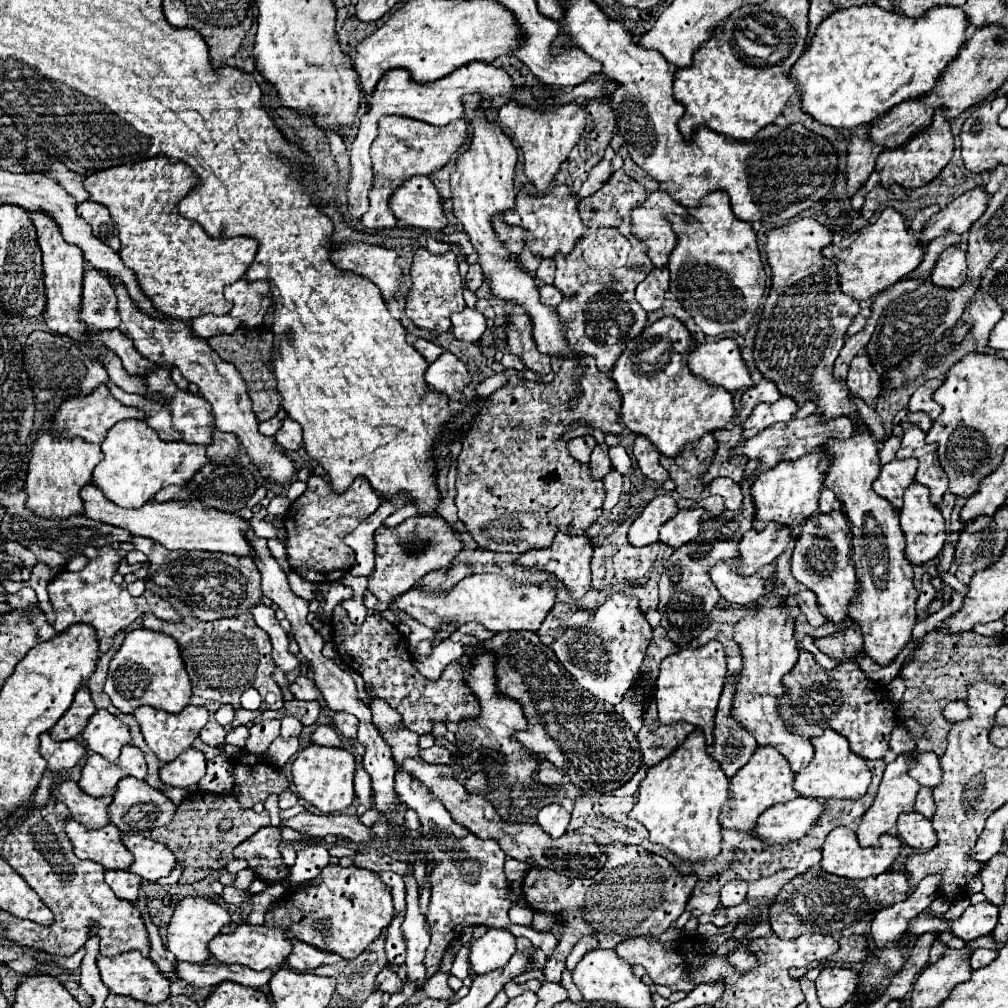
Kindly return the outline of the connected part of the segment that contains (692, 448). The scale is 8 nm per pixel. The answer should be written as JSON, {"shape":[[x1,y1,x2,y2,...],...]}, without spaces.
{"shape":[[712,433,688,443,678,457,660,457,660,465,670,473,676,491,684,499,698,497,704,491,704,473,714,461,716,437]]}

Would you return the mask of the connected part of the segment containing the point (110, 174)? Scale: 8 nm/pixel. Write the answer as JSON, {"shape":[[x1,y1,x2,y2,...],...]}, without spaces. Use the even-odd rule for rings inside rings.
{"shape":[[152,157,132,165,118,165,84,177,84,189,90,193,90,201,106,205,112,219,116,221,122,243,120,257,124,265,134,271,144,295,152,301,156,311,182,321,190,321,206,313,212,315,230,313,232,303,224,299,224,287,244,277,258,249,258,243,248,237,232,237,222,241,212,239,208,233,204,233,200,223,184,219,178,213,176,209,178,201,196,185,196,181,198,181,196,173,188,165,180,161,172,163,168,157]]}

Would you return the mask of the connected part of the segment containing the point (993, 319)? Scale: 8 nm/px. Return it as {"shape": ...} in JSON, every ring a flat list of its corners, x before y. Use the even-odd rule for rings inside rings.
{"shape":[[976,293,962,315,962,321,972,325,970,337,976,341,978,353,992,353,988,347,988,335,992,327,1002,319,1002,309,988,293]]}

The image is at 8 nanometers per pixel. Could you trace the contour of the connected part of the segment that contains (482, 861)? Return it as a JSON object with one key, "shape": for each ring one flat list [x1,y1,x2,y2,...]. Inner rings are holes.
{"shape":[[398,769,396,773,396,793,400,801,404,801,410,809,414,809,422,823,422,839,418,839,420,849,426,853,426,859,432,867,432,897,428,907,428,925,430,925,430,945,426,949,426,971,432,977,438,969,442,953,450,945,452,939,460,937,460,931,468,925,486,925,489,928,508,929,515,937,526,937,540,948,546,956,550,956,557,938,551,932,541,933,529,927,510,923,508,909,510,901,506,897,508,879,504,875,504,851,496,841,484,841,472,835,468,829,454,823,450,813,440,805,440,801,430,797,430,791,424,789,418,781,414,781,406,771]]}

